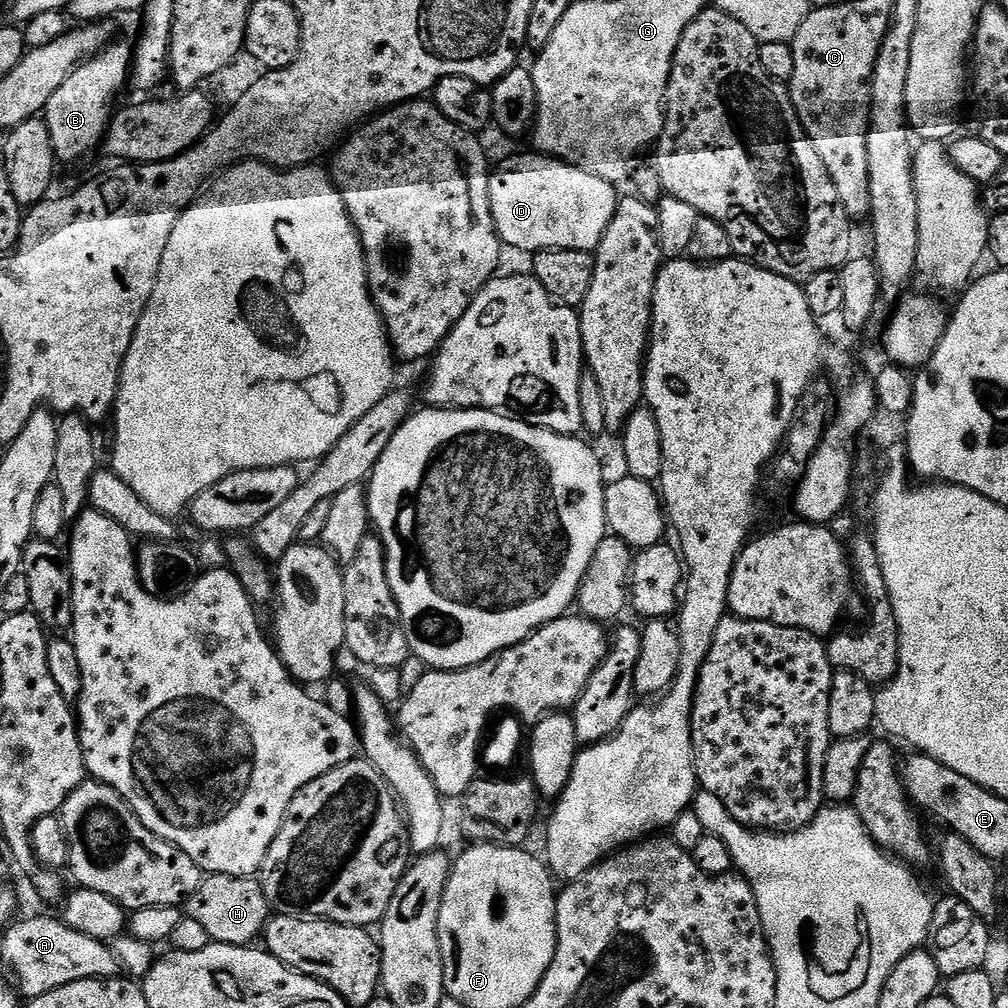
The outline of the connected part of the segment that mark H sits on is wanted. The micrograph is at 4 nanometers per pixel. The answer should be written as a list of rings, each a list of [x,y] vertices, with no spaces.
[[[208,874],[201,879],[195,894],[188,897],[186,915],[194,918],[194,922],[199,922],[213,942],[248,946],[261,939],[270,919],[270,905],[259,879],[251,876]]]

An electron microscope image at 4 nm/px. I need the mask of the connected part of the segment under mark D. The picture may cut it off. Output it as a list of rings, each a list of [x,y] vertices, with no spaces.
[[[512,156],[488,174],[490,210],[501,245],[535,254],[546,250],[595,253],[614,216],[617,185],[551,156]]]

